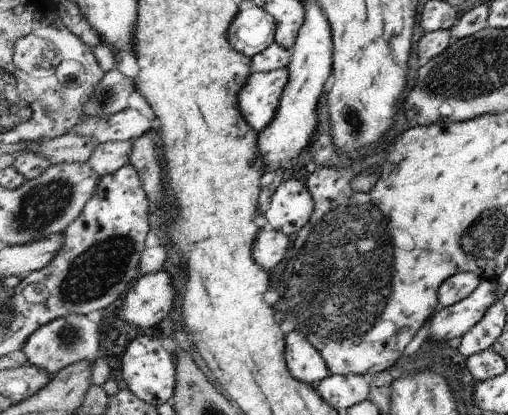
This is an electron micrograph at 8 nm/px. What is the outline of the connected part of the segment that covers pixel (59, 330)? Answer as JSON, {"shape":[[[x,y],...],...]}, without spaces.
{"shape":[[[72,313],[41,327],[36,334],[29,338],[24,353],[32,365],[50,371],[53,376],[74,363],[85,360],[94,361],[94,384],[102,385],[110,380],[112,370],[109,369],[108,359],[100,349],[100,346],[102,346],[100,340],[102,340],[100,326],[94,320],[90,320],[90,316]]]}

